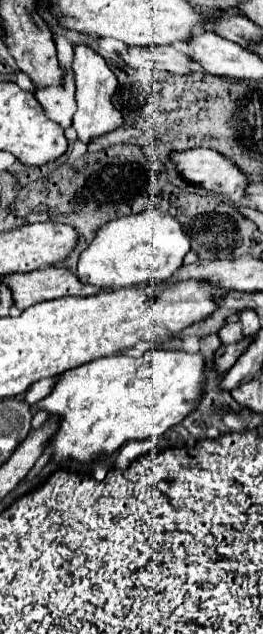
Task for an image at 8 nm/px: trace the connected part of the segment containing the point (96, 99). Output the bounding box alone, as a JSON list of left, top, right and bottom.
[71,45,123,145]

